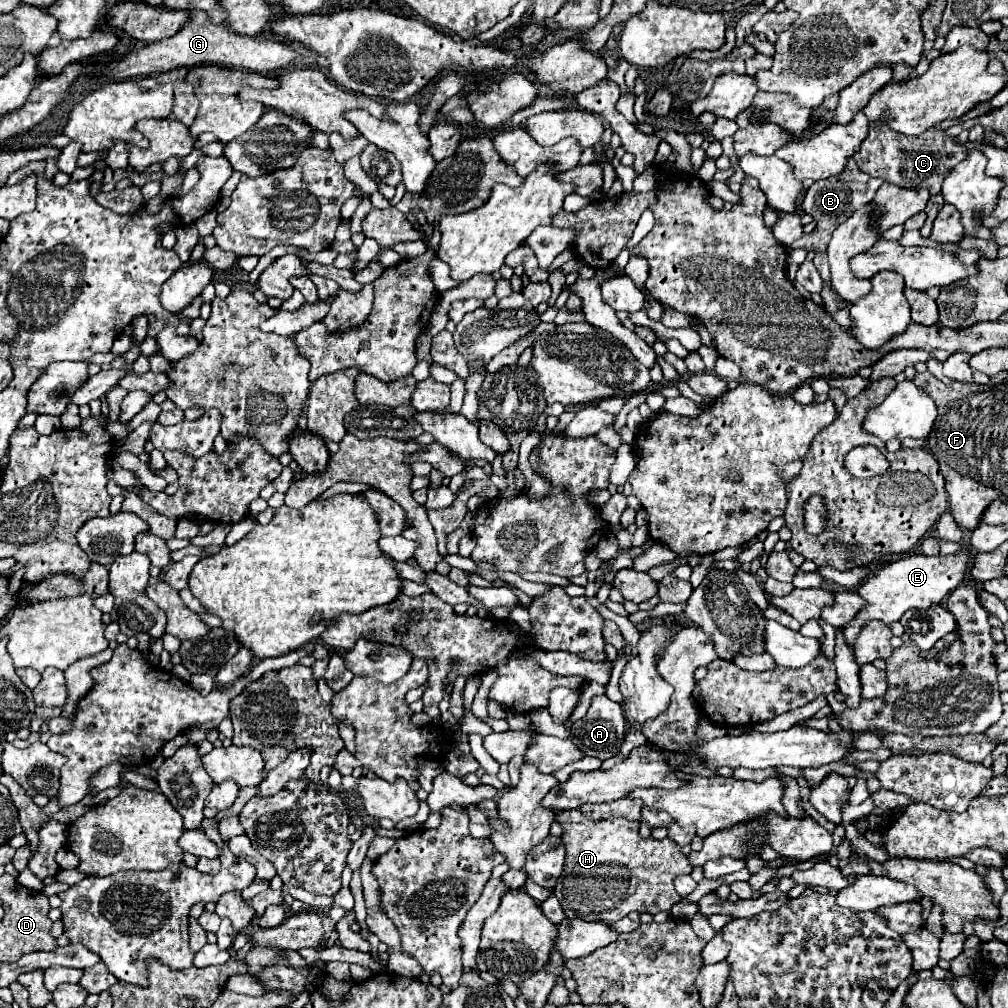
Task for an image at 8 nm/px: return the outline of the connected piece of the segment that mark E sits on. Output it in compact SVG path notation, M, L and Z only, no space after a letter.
M960 549L954 555L938 555L938 557L926 557L926 555L910 555L902 557L894 563L888 563L882 567L876 575L868 577L868 581L860 587L860 595L868 601L868 605L842 629L848 643L854 643L856 635L860 633L862 625L868 621L882 621L886 625L900 621L900 617L908 609L928 609L932 605L942 603L946 595L950 595L966 577L970 569L970 551Z

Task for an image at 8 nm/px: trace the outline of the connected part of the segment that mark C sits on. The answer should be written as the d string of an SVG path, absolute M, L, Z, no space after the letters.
M870 127L868 137L862 141L860 151L854 155L856 165L860 171L880 177L882 181L900 185L900 187L928 187L930 195L938 195L944 177L966 157L968 149L978 147L980 143L956 143L954 139L946 137L942 129L928 129L924 135L908 137L900 135L898 131L890 131L890 127Z

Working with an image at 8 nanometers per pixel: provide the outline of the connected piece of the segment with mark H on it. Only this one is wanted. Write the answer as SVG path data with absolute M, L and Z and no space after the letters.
M576 809L556 815L556 821L564 829L562 841L566 845L566 865L554 887L554 895L568 919L578 917L614 923L632 911L652 915L670 911L672 905L682 899L674 891L674 877L688 875L692 865L672 839L642 839L638 833L640 821L592 821Z

